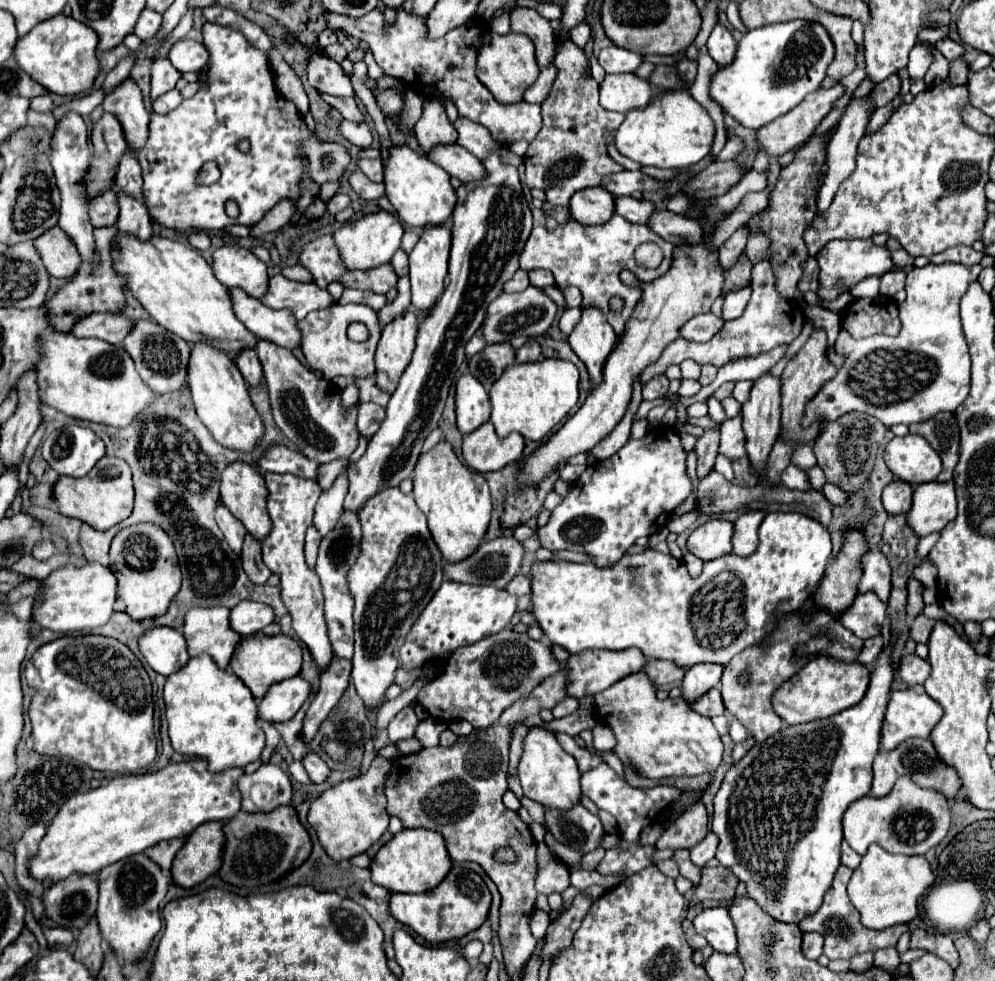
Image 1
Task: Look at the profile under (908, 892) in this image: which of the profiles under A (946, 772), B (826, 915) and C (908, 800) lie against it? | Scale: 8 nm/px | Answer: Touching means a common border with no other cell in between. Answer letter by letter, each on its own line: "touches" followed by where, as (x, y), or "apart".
A: apart
B: touches (858, 911)
C: touches (891, 852)

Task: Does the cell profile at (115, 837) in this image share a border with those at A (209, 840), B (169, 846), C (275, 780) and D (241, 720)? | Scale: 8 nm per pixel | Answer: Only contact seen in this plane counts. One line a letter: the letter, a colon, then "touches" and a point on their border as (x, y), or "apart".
A: touches (204, 823)
B: touches (164, 839)
C: touches (239, 791)
D: touches (210, 770)

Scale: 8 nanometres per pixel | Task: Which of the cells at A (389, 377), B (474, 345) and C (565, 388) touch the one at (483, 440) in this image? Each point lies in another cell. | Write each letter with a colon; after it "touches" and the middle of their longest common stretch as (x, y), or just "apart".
A: apart
B: apart
C: touches (508, 435)

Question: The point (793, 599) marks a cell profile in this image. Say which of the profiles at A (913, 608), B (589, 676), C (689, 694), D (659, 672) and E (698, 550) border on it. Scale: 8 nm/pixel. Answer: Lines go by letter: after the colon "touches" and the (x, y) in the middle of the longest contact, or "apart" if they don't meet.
A: apart
B: touches (613, 650)
C: touches (706, 662)
D: touches (670, 660)
E: touches (718, 557)

